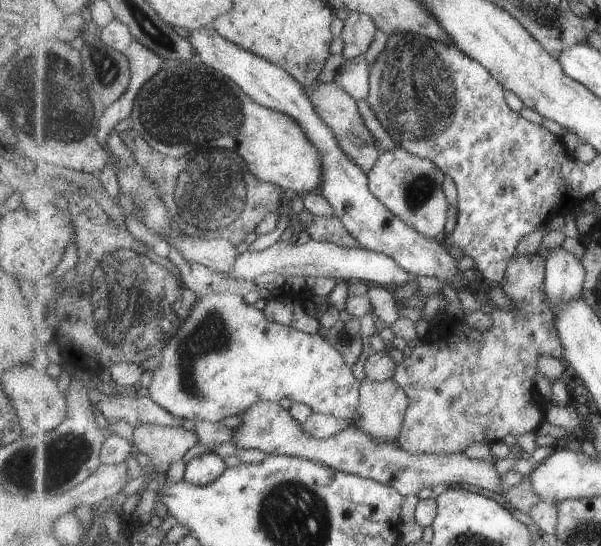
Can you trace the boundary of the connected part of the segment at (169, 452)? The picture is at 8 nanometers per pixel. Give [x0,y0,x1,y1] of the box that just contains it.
[133,423,200,476]

